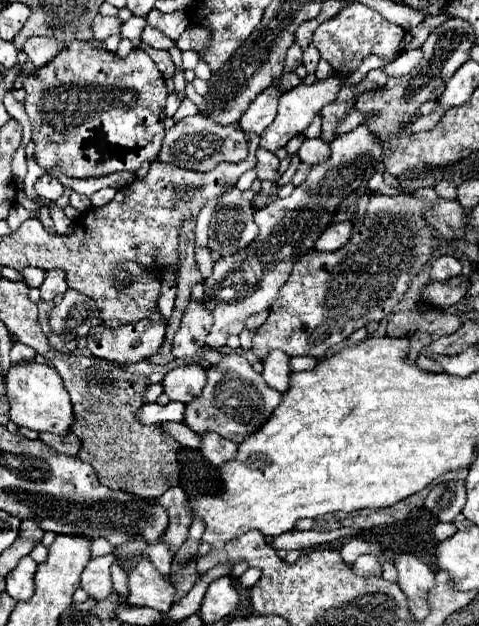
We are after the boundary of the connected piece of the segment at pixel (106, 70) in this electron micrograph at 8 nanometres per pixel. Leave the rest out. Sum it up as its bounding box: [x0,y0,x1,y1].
[23,40,167,178]

